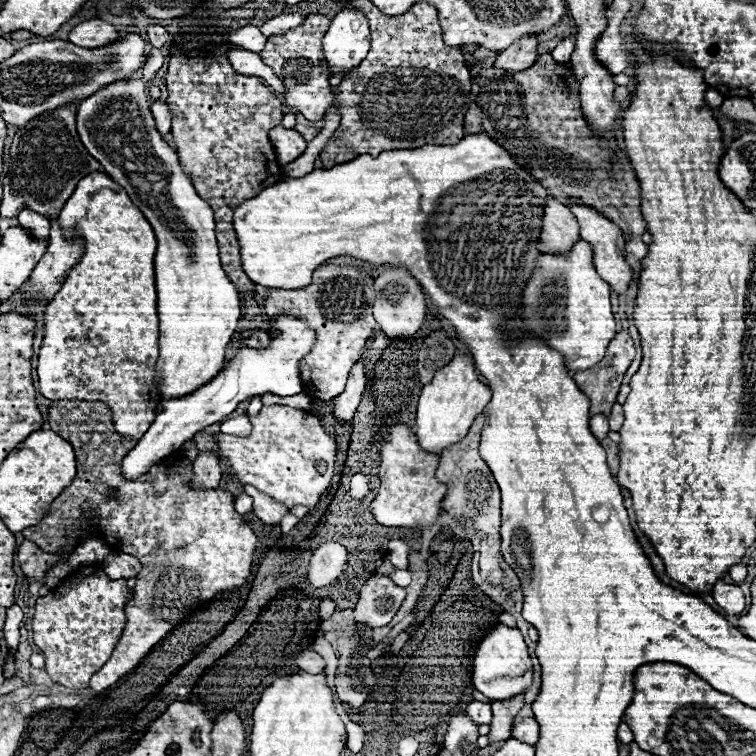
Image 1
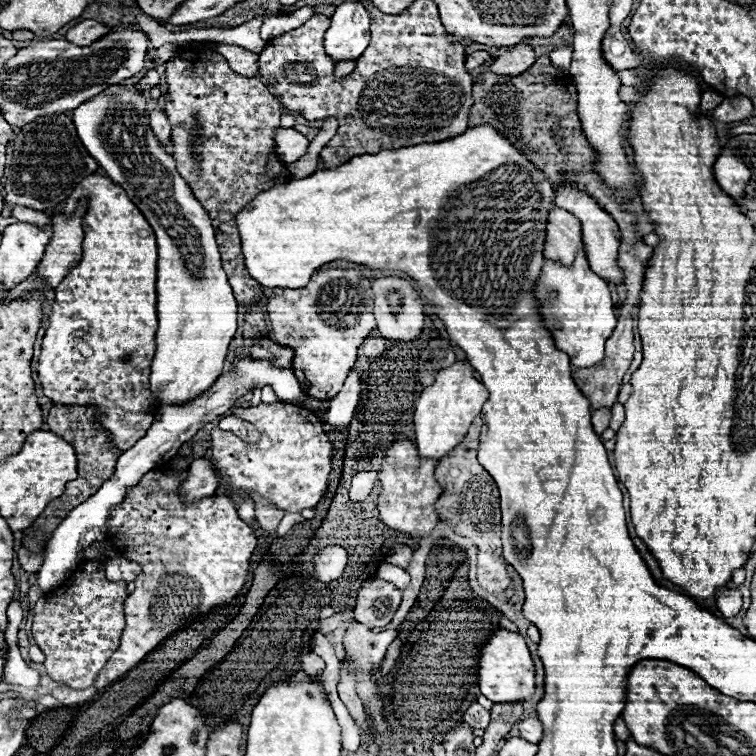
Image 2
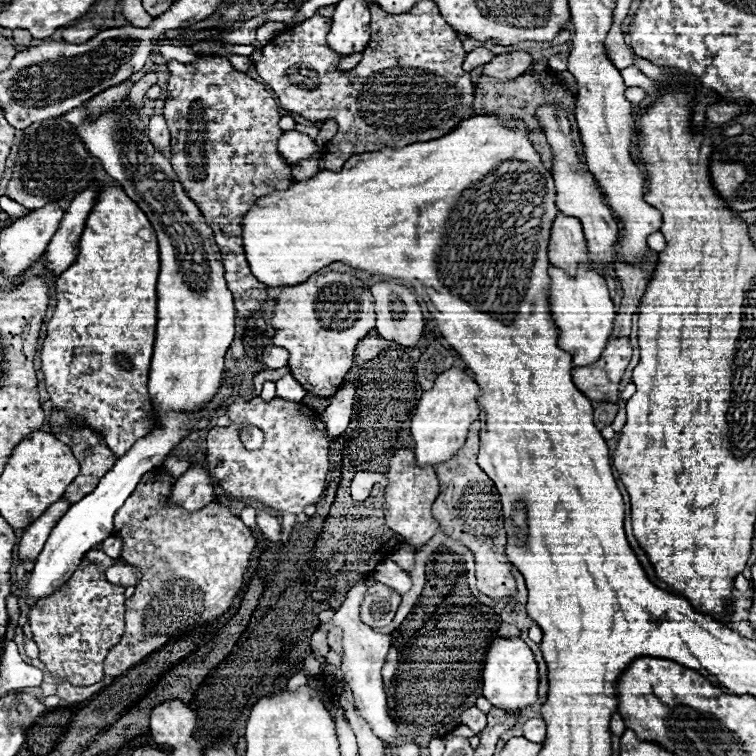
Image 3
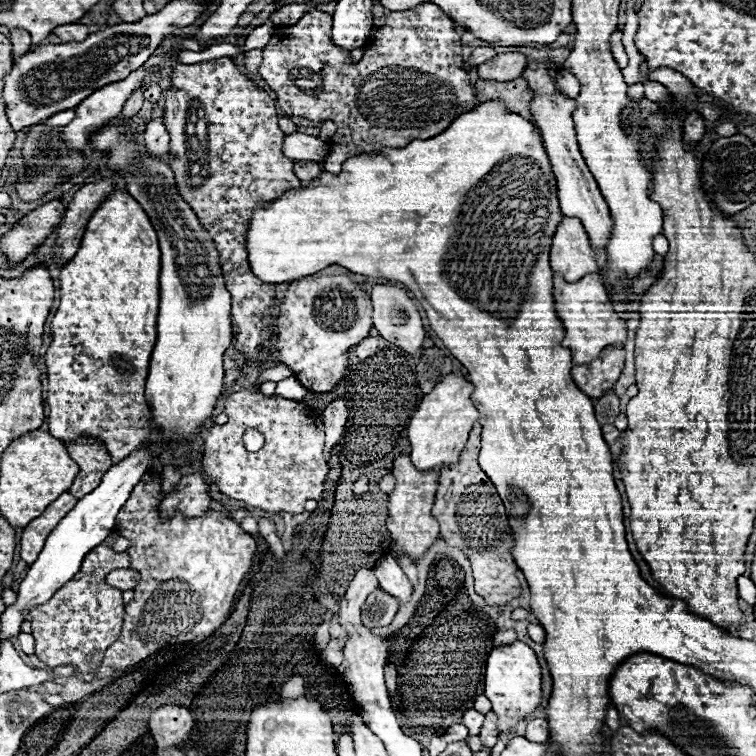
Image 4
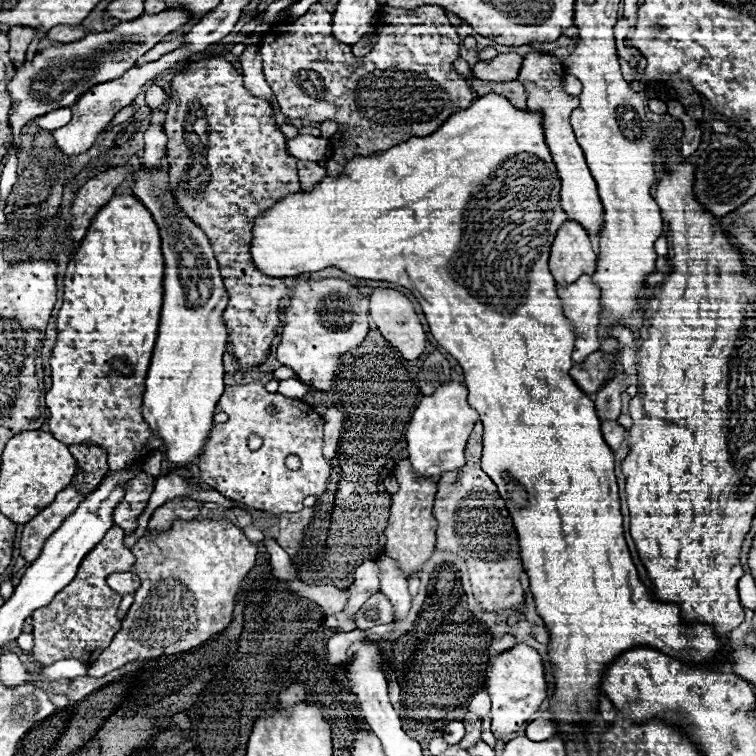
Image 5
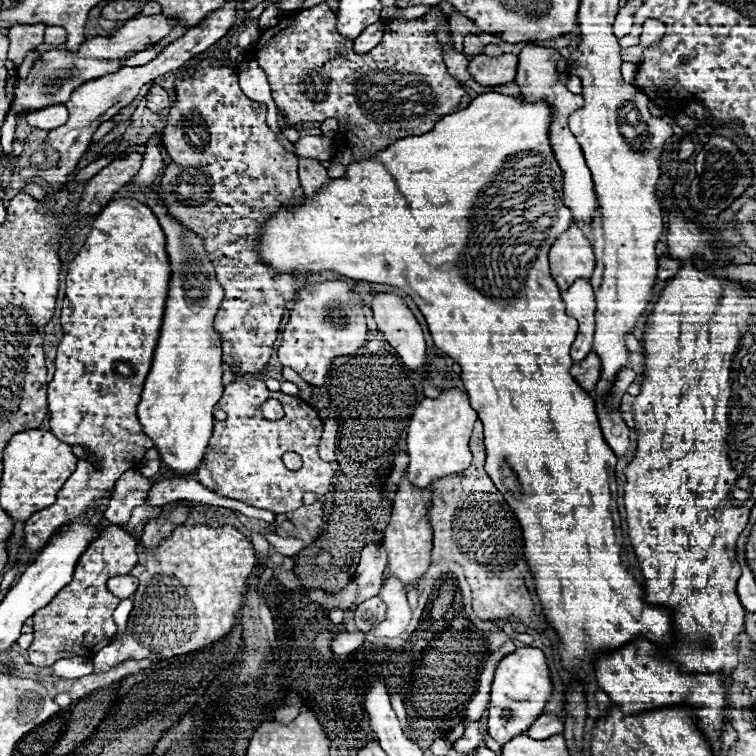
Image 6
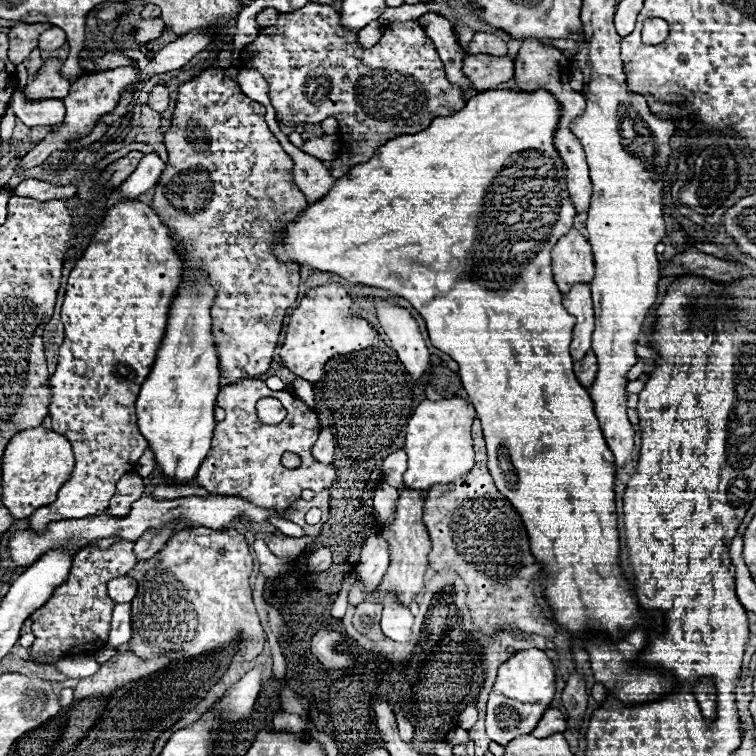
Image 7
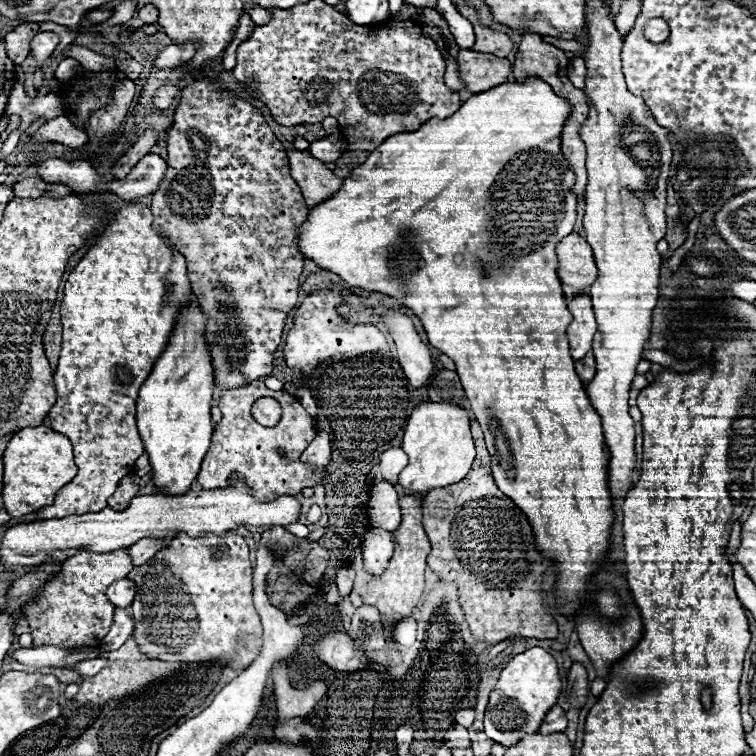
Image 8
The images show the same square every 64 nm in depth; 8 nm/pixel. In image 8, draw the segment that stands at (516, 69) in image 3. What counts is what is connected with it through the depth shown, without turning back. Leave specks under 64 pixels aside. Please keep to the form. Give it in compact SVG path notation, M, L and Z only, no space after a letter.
M462 48L458 52L458 76L474 94L504 84L510 74L510 62L494 54L482 54Z

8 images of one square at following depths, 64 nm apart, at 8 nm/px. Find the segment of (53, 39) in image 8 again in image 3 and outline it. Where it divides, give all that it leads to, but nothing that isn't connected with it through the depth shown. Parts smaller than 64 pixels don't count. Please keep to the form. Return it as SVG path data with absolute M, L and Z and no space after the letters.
M68 26L68 28L62 28L62 38L70 44L84 44L86 40L94 38L98 34L98 28L96 26L90 26L90 28L82 28L82 26Z

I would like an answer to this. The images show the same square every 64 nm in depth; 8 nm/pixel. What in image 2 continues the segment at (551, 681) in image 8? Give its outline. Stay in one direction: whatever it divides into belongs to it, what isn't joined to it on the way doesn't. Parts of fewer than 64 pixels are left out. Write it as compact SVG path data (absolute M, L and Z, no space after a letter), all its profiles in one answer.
M500 628L482 648L482 656L478 662L480 662L478 686L488 700L492 700L494 704L518 704L532 698L536 690L534 662L524 642L524 636L520 636L518 632L508 632Z

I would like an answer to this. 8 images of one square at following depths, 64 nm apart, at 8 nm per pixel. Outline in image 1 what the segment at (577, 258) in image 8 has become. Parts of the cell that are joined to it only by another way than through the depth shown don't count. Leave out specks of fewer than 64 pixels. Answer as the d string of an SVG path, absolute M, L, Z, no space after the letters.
M548 198L540 232L540 242L548 246L540 246L540 250L544 254L566 256L568 250L572 250L572 246L576 244L576 240L580 240L578 220L556 198Z

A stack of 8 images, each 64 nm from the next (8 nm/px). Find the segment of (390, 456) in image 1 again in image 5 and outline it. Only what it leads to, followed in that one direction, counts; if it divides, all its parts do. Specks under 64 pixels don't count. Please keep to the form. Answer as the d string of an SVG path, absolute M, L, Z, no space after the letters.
M400 460L396 464L396 478L400 484L400 490L392 494L392 506L390 506L390 518L386 526L386 554L396 562L396 566L402 570L402 574L408 578L422 570L426 560L432 556L432 546L436 542L436 520L432 516L432 504L436 496L436 482L418 478L412 472L412 466L408 460Z

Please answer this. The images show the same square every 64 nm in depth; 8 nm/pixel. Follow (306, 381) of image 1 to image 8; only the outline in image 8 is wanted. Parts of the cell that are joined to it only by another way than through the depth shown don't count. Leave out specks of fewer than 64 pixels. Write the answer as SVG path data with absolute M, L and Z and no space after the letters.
M338 288L332 290L316 290L312 292L294 316L294 326L288 332L284 344L284 358L292 370L302 374L312 374L314 368L334 356L334 354L364 354L364 352L388 352L390 346L386 342L384 332L380 332L372 324L352 324L344 322L336 314L336 306L342 304L342 296Z

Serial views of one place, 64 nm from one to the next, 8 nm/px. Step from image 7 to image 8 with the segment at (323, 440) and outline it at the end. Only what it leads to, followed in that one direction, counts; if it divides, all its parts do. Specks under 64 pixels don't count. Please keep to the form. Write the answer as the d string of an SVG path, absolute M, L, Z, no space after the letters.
M318 432L304 450L304 456L300 456L300 460L312 466L326 466L330 462L330 436L326 432Z

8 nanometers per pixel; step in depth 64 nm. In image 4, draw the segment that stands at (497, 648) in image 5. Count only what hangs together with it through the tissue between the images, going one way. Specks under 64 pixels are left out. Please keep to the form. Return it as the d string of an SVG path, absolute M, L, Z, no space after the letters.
M513 629L499 630L494 634L493 647L508 645L517 640L517 634Z

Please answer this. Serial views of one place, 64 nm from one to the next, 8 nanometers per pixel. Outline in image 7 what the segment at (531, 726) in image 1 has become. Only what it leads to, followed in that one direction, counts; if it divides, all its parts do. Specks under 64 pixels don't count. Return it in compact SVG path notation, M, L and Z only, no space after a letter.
M548 708L548 712L544 712L542 720L538 722L538 726L532 730L532 736L546 738L546 736L552 736L552 734L564 732L564 730L566 730L566 720L564 720L562 712L558 708Z

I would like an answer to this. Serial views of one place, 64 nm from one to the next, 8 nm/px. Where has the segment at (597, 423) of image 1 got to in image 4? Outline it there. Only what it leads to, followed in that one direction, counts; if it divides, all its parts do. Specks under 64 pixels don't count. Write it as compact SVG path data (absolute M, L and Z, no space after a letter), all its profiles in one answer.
M614 390L604 392L604 396L600 396L596 400L596 418L598 422L604 424L612 424L620 414L620 398L616 396Z

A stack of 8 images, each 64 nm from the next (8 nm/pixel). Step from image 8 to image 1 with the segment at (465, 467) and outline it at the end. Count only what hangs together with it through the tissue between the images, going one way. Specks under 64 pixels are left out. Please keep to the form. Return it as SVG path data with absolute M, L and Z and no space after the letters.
M456 352L454 360L434 374L434 380L422 388L418 398L416 436L422 450L440 454L444 448L460 442L468 434L474 418L482 414L484 406L490 402L490 394L492 392L486 390L486 384L478 380L472 358L468 354Z

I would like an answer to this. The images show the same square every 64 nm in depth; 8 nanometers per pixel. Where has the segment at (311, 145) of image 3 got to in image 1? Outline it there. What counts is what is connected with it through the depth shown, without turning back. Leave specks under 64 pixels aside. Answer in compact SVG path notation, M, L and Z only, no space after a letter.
M284 126L272 128L270 140L272 140L272 144L274 144L278 162L280 162L282 166L294 162L296 158L300 158L302 152L306 150L306 140L304 140L304 136L302 136L300 132L296 132L296 130L292 130L292 128L284 128Z

